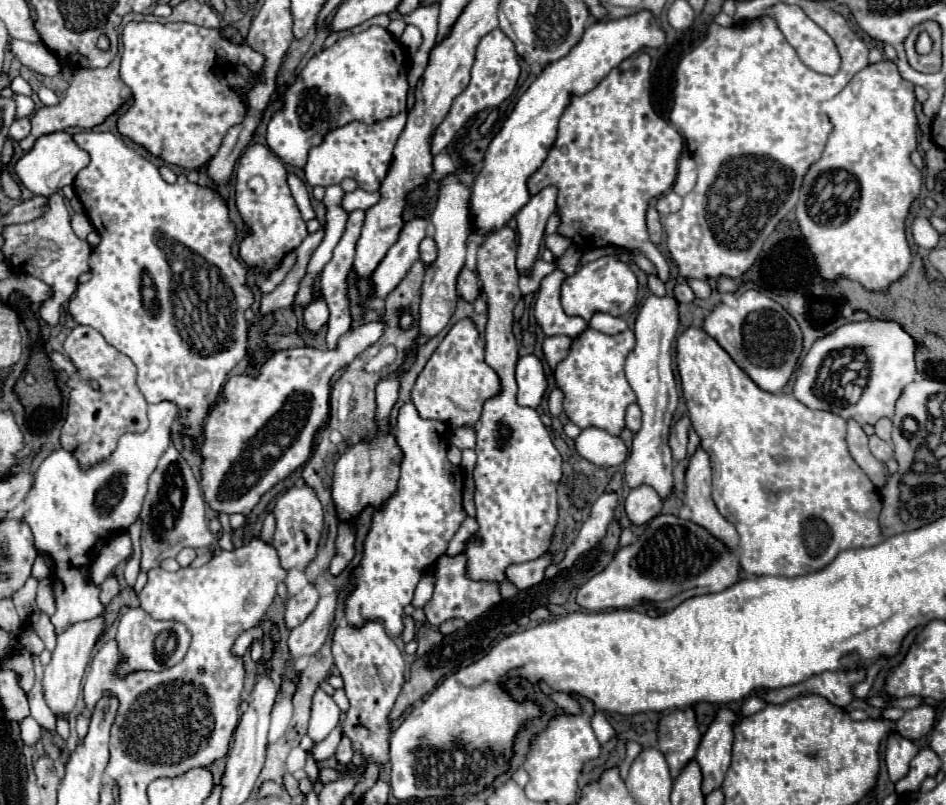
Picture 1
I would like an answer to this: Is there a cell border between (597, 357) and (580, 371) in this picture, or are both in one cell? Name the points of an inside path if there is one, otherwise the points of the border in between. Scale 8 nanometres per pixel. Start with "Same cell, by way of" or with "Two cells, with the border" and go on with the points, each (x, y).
Same cell, by way of (586, 370)

